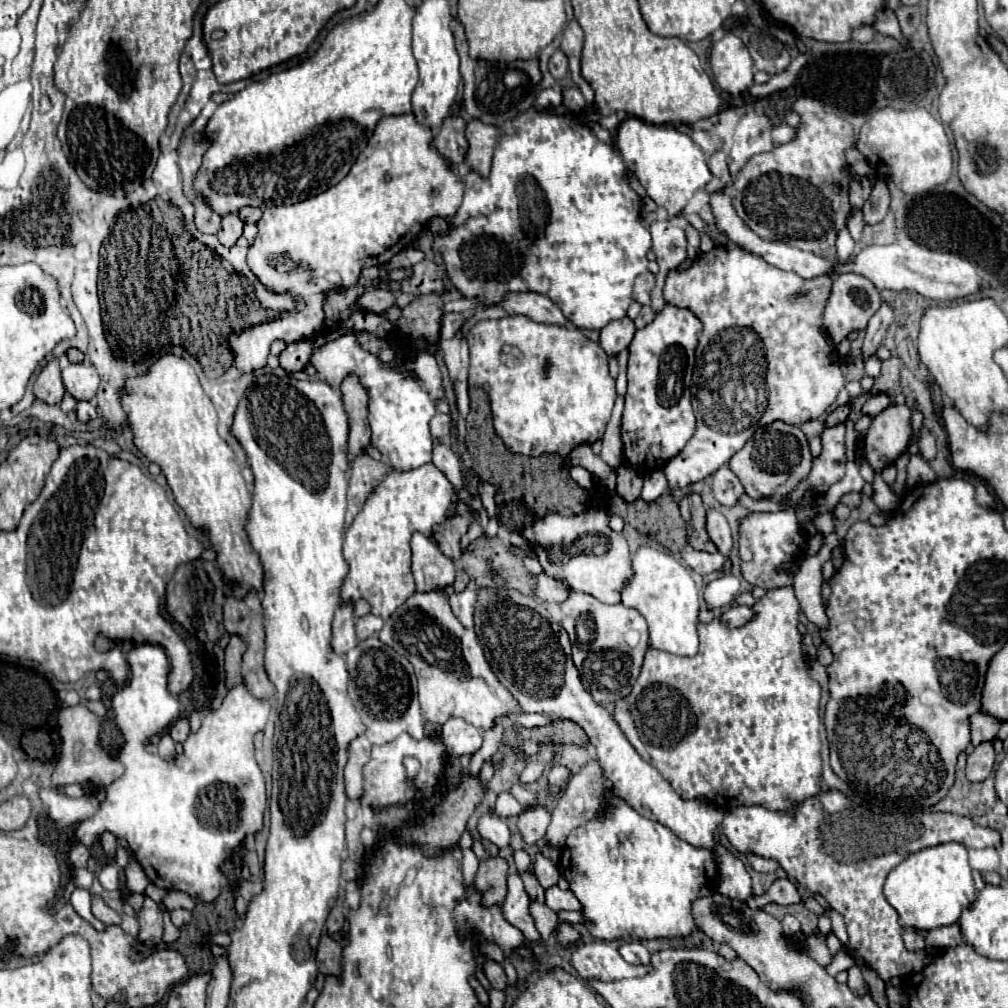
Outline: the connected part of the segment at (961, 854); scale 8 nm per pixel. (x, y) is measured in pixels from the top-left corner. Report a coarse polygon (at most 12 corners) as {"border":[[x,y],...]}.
{"border":[[968,849],[908,855],[884,895],[918,931],[956,923],[976,899]]}

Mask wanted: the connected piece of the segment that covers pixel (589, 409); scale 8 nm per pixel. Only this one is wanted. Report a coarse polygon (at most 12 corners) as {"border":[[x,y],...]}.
{"border":[[476,323],[468,385],[514,453],[604,435],[608,357],[576,327]]}

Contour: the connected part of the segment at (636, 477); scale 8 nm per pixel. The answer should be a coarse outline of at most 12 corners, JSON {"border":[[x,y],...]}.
{"border":[[624,463],[616,469],[616,493],[636,501],[642,491],[642,477]]}

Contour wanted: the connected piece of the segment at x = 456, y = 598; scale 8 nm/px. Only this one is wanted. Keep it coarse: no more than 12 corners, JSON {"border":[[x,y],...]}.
{"border":[[478,585],[450,597],[452,613],[464,627],[472,627]]}

